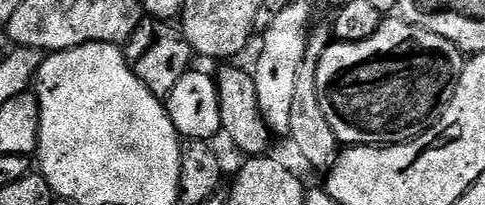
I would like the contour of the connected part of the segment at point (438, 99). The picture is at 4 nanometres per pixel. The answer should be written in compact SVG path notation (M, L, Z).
M398 16L388 17L377 28L377 32L373 32L373 36L369 36L369 40L361 40L360 42L332 41L325 56L321 56L321 64L317 66L317 96L321 96L321 112L325 112L325 117L329 119L329 124L333 127L337 140L344 147L396 146L399 142L408 142L424 134L442 118L445 108L453 100L453 92L457 92L457 80L461 80L464 61L464 51L454 46L449 40L445 40L445 36L437 36L425 28L417 28Z

